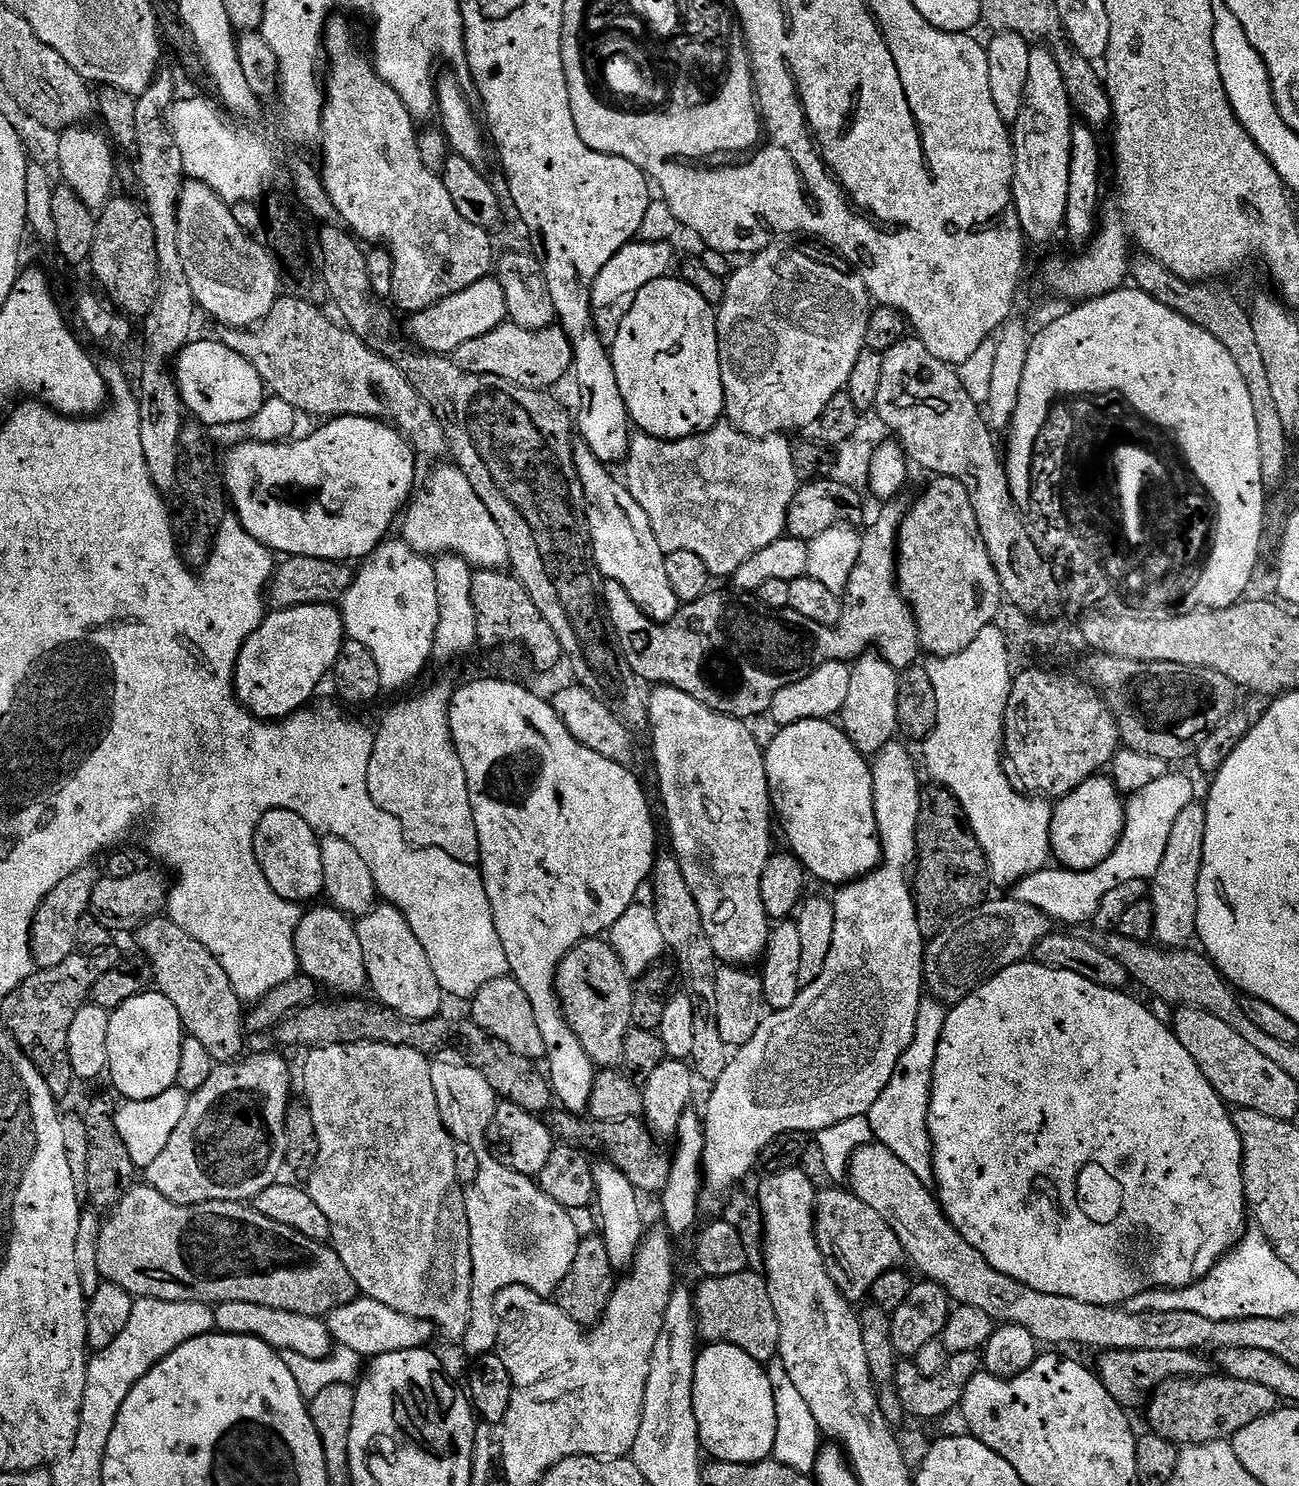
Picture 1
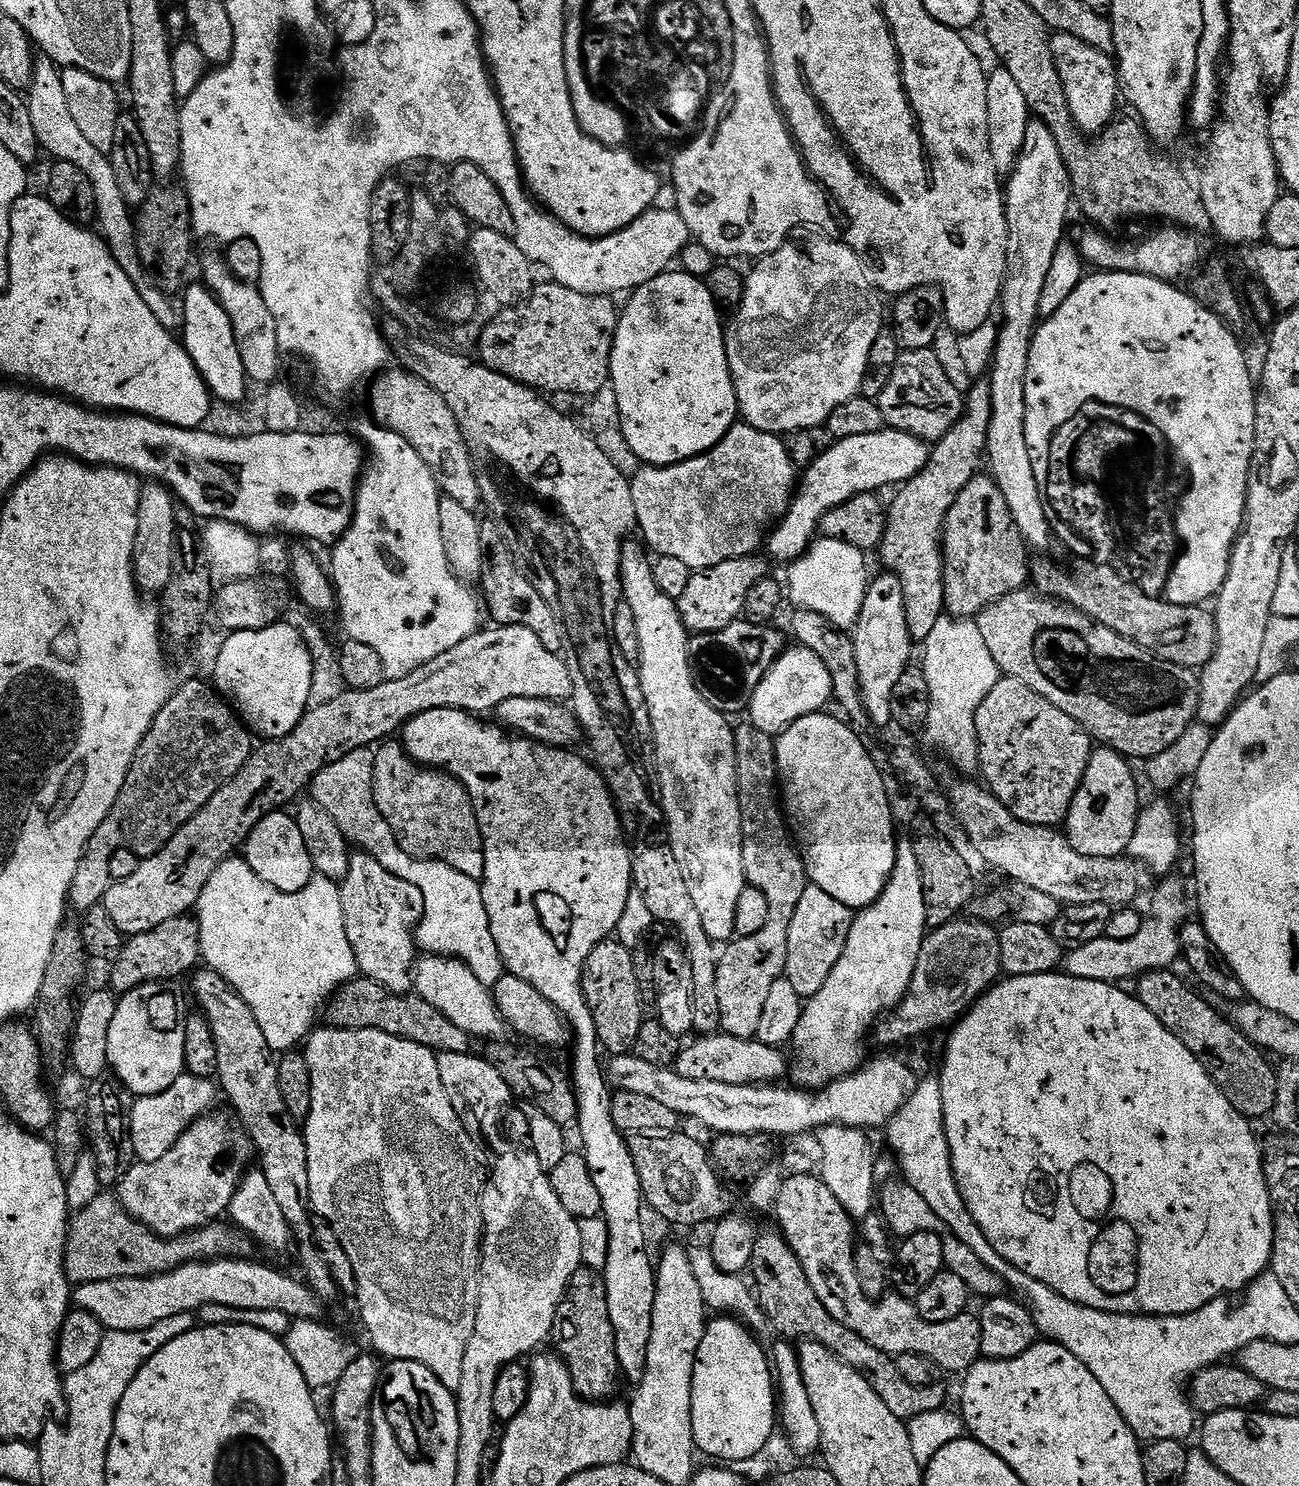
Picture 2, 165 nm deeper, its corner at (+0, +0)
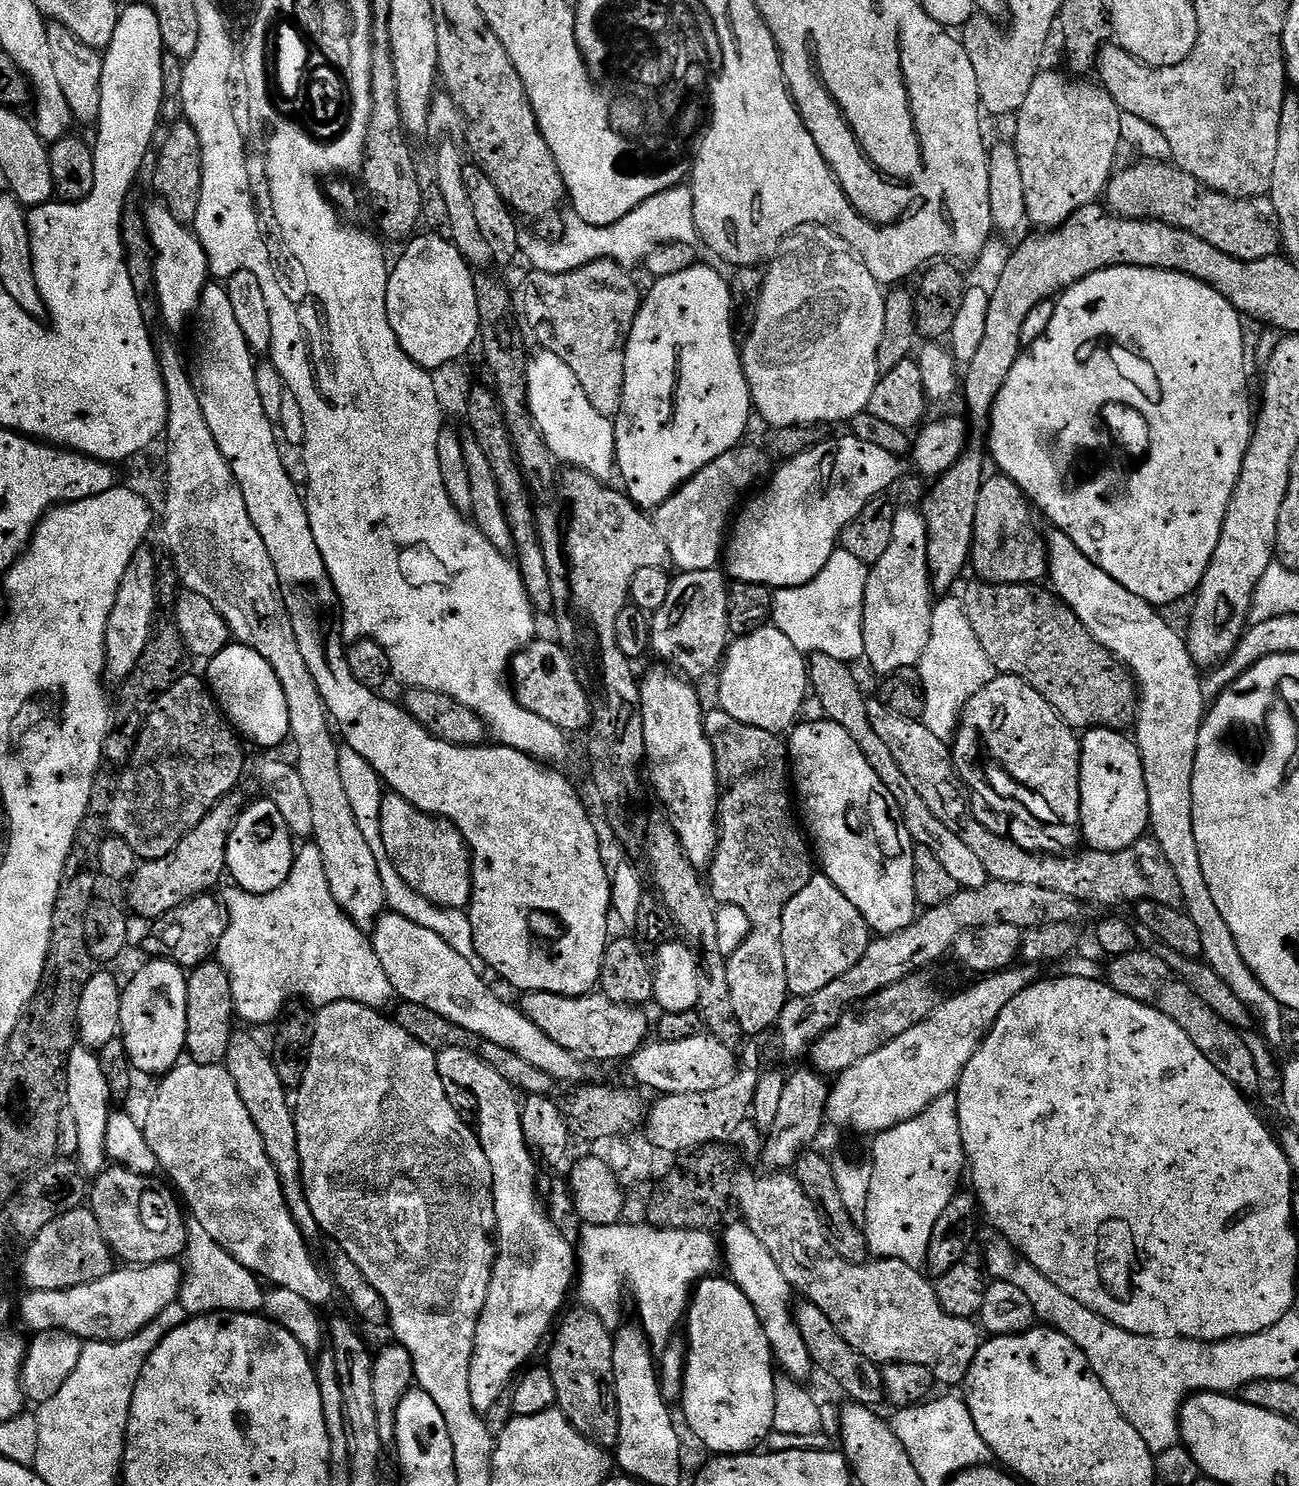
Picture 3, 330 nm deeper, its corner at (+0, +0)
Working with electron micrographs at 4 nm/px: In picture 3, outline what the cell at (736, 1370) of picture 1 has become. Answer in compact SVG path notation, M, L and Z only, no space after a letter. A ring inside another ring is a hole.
M716 1274L701 1280L688 1305L682 1405L693 1434L709 1448L709 1453L743 1454L763 1445L773 1431L775 1380L778 1372L774 1367L771 1344L754 1306L731 1278L723 1278Z

